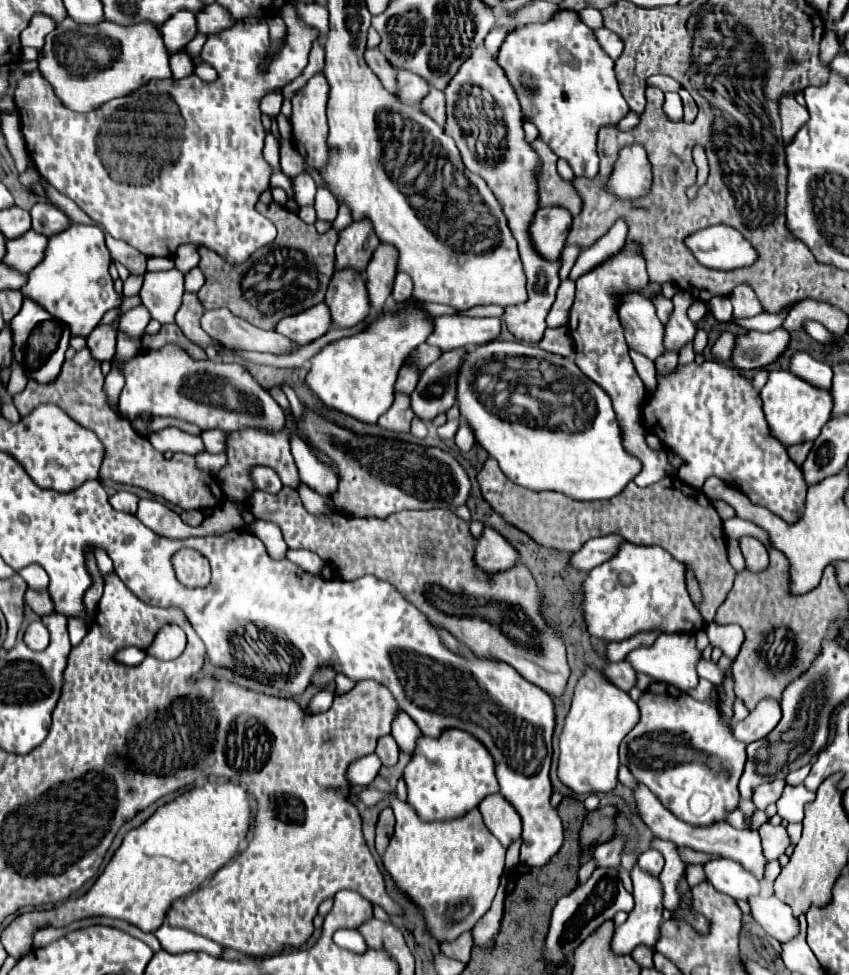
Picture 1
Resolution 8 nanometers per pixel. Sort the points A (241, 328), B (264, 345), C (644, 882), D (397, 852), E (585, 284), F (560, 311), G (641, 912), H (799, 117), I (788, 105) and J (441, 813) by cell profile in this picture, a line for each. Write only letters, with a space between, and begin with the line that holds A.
A B
C G
D
E
F
H I
J

